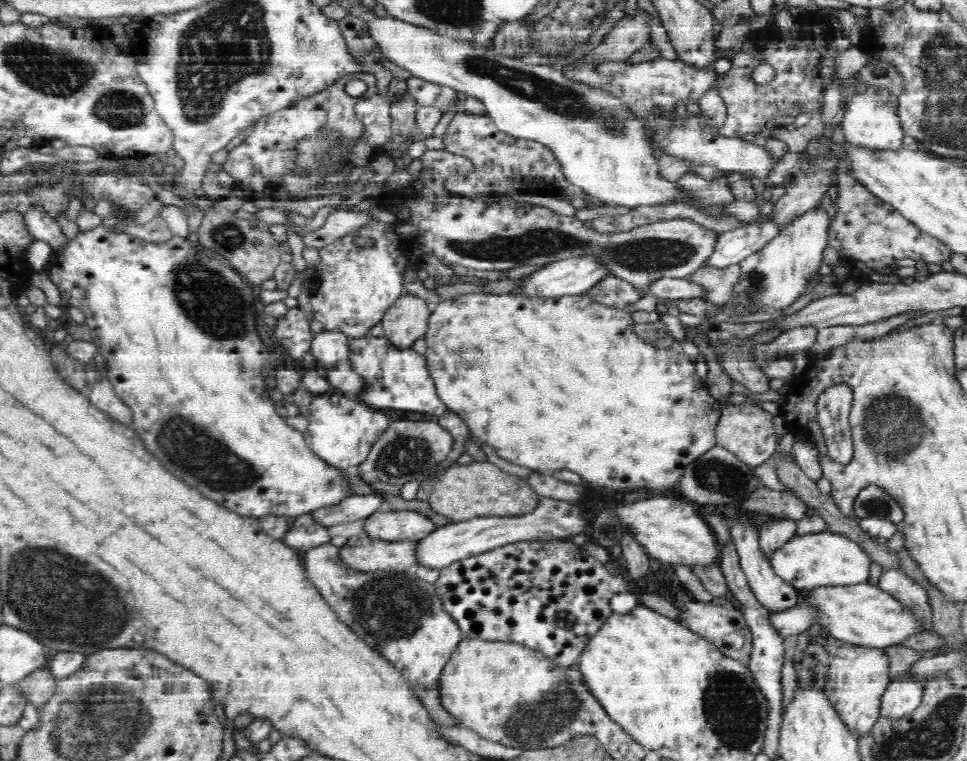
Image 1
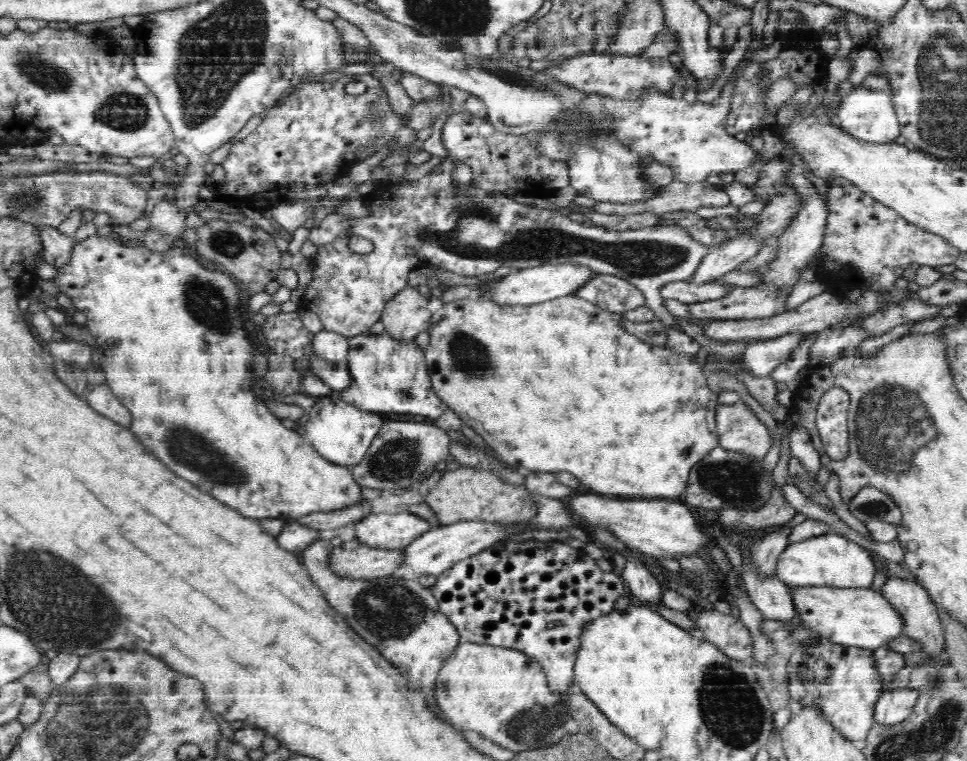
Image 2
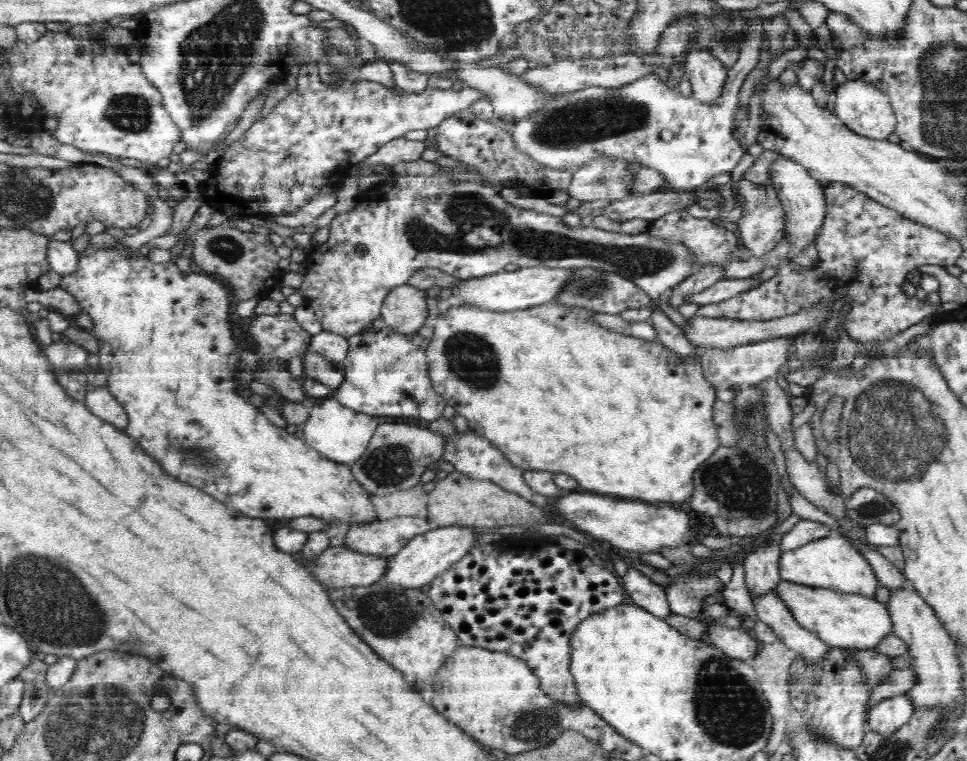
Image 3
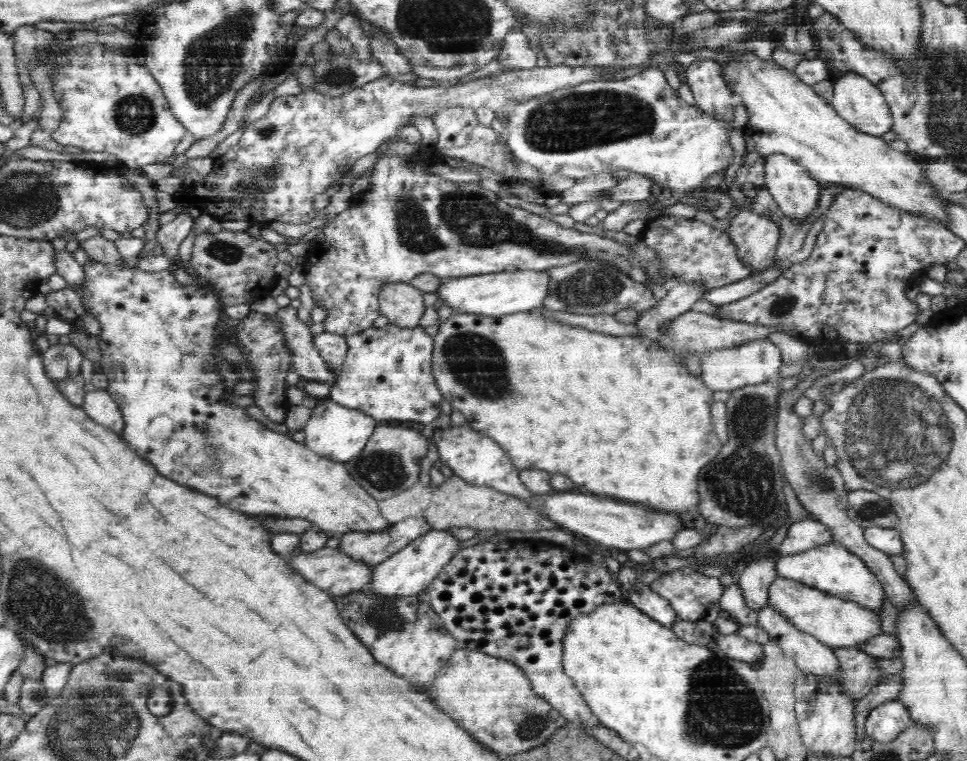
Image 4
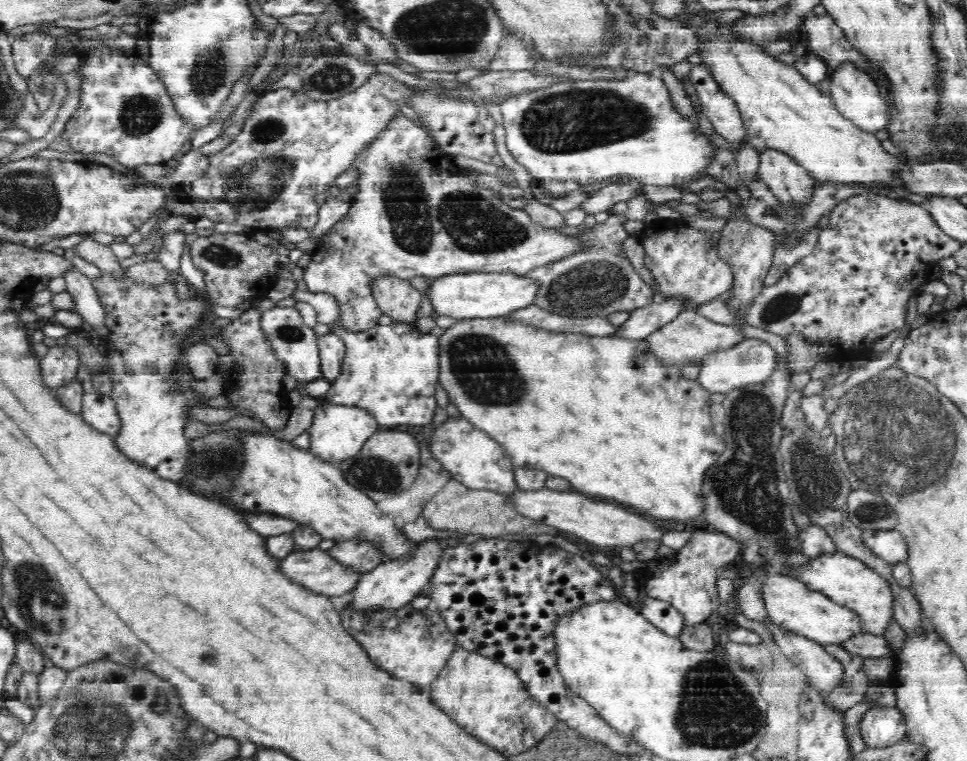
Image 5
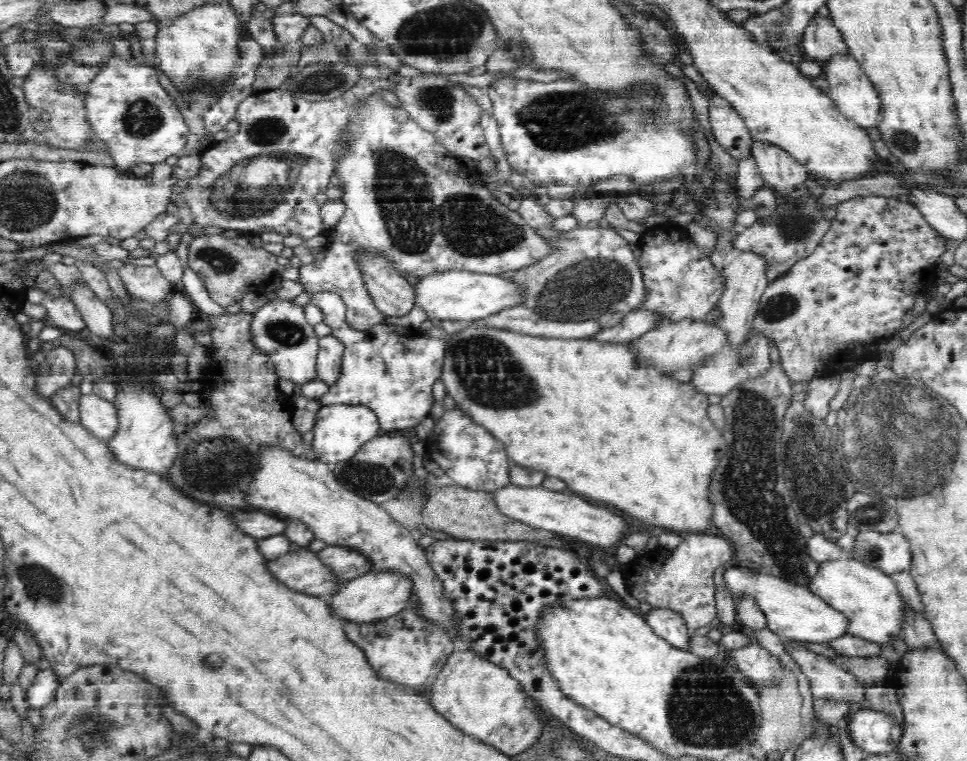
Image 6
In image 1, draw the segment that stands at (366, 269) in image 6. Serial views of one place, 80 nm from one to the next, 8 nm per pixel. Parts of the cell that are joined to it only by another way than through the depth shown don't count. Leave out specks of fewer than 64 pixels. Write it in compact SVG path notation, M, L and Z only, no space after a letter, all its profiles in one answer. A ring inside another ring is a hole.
M404 294L387 310L382 322L386 339L397 349L408 350L416 340L425 338L430 310L427 302Z

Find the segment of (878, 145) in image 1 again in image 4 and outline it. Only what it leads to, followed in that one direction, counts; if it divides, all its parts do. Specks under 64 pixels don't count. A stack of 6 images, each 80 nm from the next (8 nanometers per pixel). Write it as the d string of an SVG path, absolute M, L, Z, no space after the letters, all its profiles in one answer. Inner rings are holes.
M843 74L843 77L833 80L833 98L830 103L833 110L848 124L864 134L881 137L893 128L894 118L888 105L888 100L882 91L873 86L866 78L856 74Z

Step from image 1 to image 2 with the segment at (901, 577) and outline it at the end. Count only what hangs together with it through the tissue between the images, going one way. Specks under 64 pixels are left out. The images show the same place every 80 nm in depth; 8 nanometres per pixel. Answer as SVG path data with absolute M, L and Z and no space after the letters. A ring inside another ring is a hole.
M886 576L888 580L882 586L882 595L903 614L906 628L903 634L907 637L919 640L923 644L924 653L932 653L932 660L938 660L946 657L944 637L942 637L942 625L936 615L936 605L931 601L929 593L919 583L908 584L904 578L899 576Z

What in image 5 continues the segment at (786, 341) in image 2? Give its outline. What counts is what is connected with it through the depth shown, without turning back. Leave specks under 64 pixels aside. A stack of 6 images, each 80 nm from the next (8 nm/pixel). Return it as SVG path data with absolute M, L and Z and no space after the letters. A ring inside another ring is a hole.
M748 339L736 346L708 353L700 359L701 371L699 372L700 384L712 393L727 393L728 391L760 384L770 376L776 366L778 358L776 350L770 344L760 339Z

